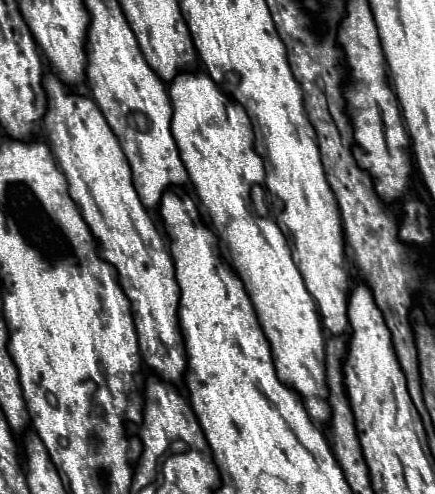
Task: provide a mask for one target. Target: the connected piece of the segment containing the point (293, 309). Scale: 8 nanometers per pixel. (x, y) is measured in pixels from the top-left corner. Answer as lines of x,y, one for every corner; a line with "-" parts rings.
206,71
178,75
168,85
168,93
170,93
172,105
174,105
172,135
176,139
180,159
188,171
190,183
194,185
194,193
198,195
200,203
206,207
206,211
210,215
212,227
216,229
218,237
222,239
222,243
228,249
230,263
232,263
236,275
242,279
242,283
246,287
246,293
254,305
258,323
260,323
266,339
270,341
278,379
282,379
282,385
294,389
300,395
310,419
314,423
326,427
332,419
332,409
328,403
330,389
326,385
326,357
324,357
326,341
322,335
322,325
320,325
320,317
316,311
316,303
314,303
312,295
306,291
302,275
290,257
290,247
288,247
286,237
282,235
282,231
274,219
260,217
254,211
250,189
256,183
264,185
264,165
252,147
254,133
252,133
250,119
248,119
246,111
242,109
242,105
230,103
230,99
226,99
226,95
222,95
222,91
218,91
218,85
210,79
210,75
206,75

